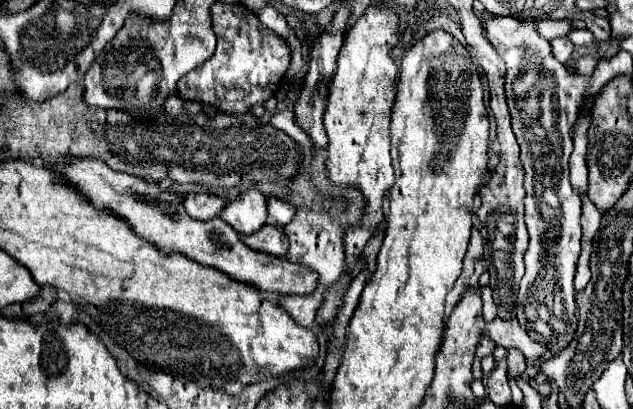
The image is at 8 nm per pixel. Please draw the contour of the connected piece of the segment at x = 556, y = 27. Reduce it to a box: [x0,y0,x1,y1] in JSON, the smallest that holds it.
[535,21,571,41]

